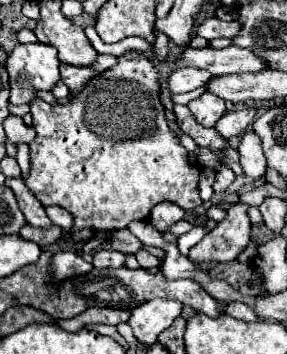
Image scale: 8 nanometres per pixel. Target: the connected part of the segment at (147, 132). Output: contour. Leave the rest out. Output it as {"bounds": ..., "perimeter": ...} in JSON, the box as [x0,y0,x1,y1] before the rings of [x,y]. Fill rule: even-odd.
{"bounds":[27,52,201,234],"perimeter":[[[125,52],[119,56],[117,66],[89,80],[85,90],[73,96],[71,104],[49,106],[43,100],[31,104],[33,128],[37,132],[31,148],[31,174],[27,188],[43,206],[63,206],[73,216],[71,232],[77,234],[83,228],[93,232],[121,230],[129,222],[149,220],[153,206],[159,202],[173,202],[189,212],[189,206],[201,206],[199,198],[199,166],[189,162],[187,150],[175,140],[175,132],[167,128],[165,112],[159,102],[157,70],[141,54]]]}

